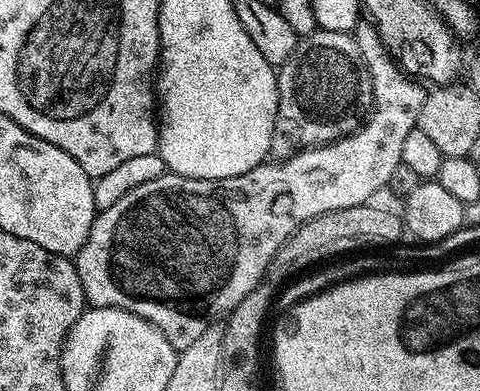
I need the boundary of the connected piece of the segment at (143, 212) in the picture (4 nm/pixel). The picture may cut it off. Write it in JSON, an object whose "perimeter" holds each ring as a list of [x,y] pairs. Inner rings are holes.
{"perimeter":[[[369,20],[359,21],[358,27],[352,33],[358,42],[364,64],[368,68],[368,76],[372,80],[370,109],[358,129],[353,130],[345,138],[338,138],[335,142],[325,142],[322,146],[311,146],[283,157],[281,160],[267,160],[261,166],[244,172],[240,176],[204,180],[203,178],[189,178],[188,176],[167,172],[160,175],[156,180],[148,180],[148,184],[140,184],[140,188],[132,188],[132,192],[128,192],[128,196],[120,196],[120,200],[116,200],[116,204],[112,204],[112,208],[97,211],[94,216],[94,223],[88,234],[88,240],[76,255],[80,284],[84,284],[86,301],[90,306],[120,308],[148,320],[156,328],[160,328],[160,332],[164,332],[164,336],[174,345],[175,350],[181,352],[188,348],[193,341],[200,339],[200,336],[203,336],[205,330],[212,324],[221,323],[223,319],[231,315],[237,305],[263,281],[266,277],[269,262],[276,256],[278,249],[285,245],[293,235],[293,230],[298,225],[299,219],[308,218],[309,214],[318,216],[320,212],[331,207],[349,206],[352,208],[353,206],[365,206],[373,199],[370,197],[381,186],[383,189],[389,183],[392,172],[396,172],[396,168],[402,162],[404,139],[408,137],[408,132],[415,130],[418,125],[420,108],[424,108],[427,91],[417,81],[403,74],[401,68],[394,63],[394,59],[386,53],[384,44],[380,40],[373,22]]]}

